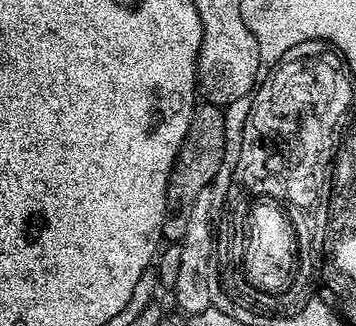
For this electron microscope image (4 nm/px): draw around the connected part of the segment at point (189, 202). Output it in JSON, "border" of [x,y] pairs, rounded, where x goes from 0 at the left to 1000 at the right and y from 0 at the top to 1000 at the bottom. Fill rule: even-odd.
{"border":[[[565,319],[542,340],[542,365],[525,393],[525,417],[514,429],[497,500],[475,543],[469,577],[469,632],[478,647],[500,656],[500,669],[478,666],[452,702],[455,733],[475,748],[506,745],[508,727],[525,712],[517,663],[548,626],[559,589],[587,583],[621,512],[632,506],[632,337],[596,319]]]}

